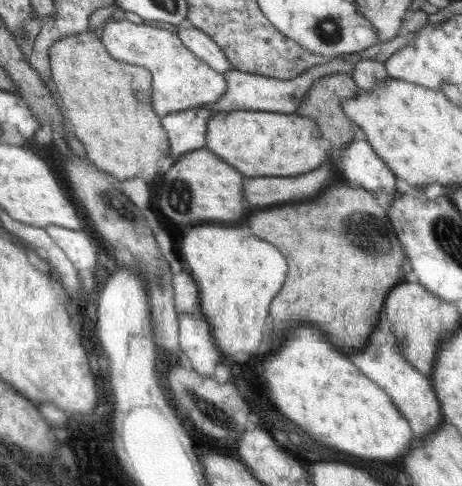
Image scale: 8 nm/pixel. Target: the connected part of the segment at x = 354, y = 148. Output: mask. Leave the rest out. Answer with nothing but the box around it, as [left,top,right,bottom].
[332,136,399,195]

